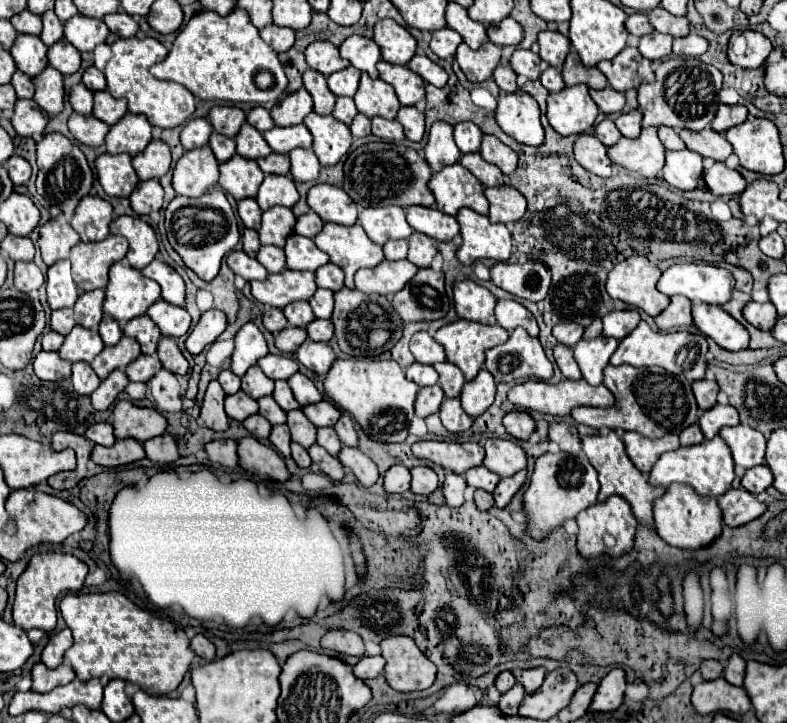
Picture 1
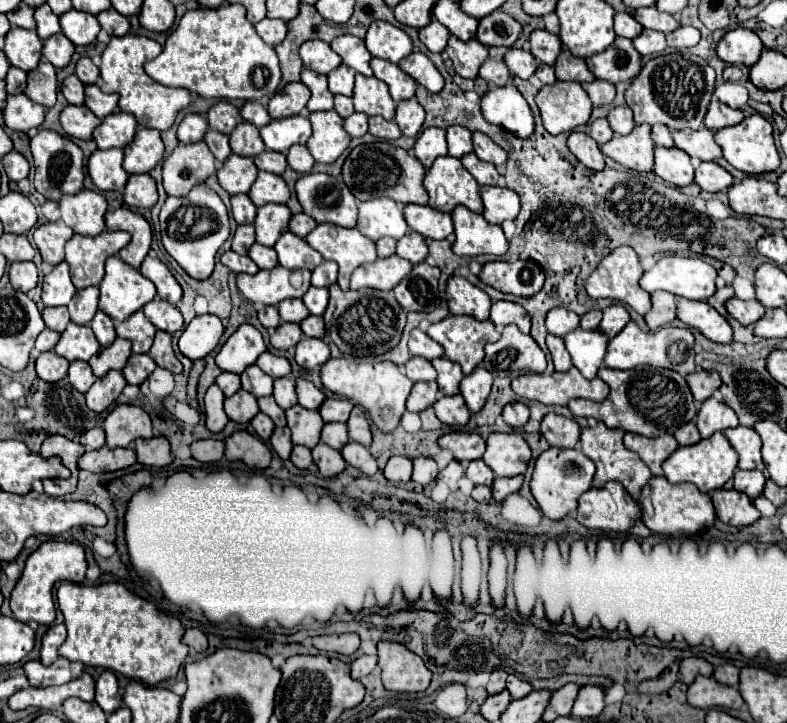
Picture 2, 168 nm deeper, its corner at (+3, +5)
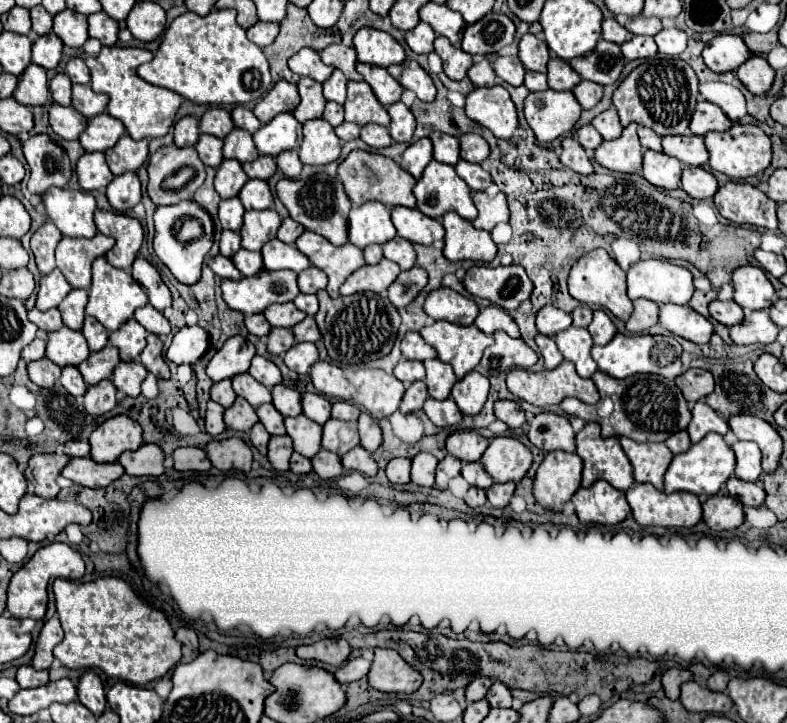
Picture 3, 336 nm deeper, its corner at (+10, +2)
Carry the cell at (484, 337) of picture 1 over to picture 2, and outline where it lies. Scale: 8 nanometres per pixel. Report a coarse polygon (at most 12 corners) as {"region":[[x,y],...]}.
{"region":[[449,315],[427,335],[465,375],[501,337],[491,321]]}

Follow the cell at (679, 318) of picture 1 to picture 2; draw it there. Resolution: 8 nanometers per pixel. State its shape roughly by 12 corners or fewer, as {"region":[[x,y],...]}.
{"region":[[651,293],[647,327],[657,329],[675,321],[675,297]]}

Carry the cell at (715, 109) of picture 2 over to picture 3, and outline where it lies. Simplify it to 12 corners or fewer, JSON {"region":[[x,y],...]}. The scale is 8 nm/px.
{"region":[[698,102],[690,122],[694,134],[732,128],[712,102]]}

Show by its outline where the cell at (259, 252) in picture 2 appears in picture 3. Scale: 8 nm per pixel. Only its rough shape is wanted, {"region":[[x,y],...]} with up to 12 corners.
{"region":[[238,250],[232,262],[244,276],[258,274],[262,254]]}

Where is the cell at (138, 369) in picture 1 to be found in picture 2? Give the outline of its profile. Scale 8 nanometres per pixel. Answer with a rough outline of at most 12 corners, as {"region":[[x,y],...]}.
{"region":[[131,355],[123,377],[141,385],[153,371],[149,355]]}

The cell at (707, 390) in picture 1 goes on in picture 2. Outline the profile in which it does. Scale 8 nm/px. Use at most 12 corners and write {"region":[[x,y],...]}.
{"region":[[717,371],[685,377],[695,401],[705,401],[721,387]]}

